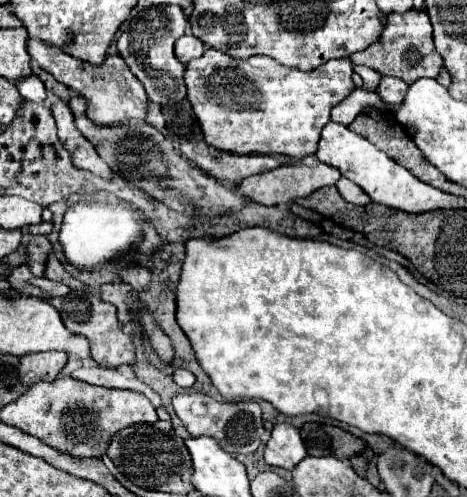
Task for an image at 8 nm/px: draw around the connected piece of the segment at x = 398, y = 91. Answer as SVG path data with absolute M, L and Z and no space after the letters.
M382 75L382 79L380 79L380 85L378 85L378 89L376 89L376 93L386 101L386 103L390 103L390 105L396 105L396 103L400 103L402 99L404 99L404 95L406 95L406 89L408 89L408 85L402 81L402 79L398 79L398 77L388 77L388 75Z

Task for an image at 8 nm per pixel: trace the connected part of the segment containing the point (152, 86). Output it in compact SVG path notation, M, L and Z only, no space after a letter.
M158 5L150 9L142 9L136 17L128 21L120 39L118 39L118 53L130 67L130 71L138 77L144 85L148 99L152 103L178 103L186 97L184 85L184 65L174 57L174 41L184 35L186 31L186 17L182 9L176 5Z

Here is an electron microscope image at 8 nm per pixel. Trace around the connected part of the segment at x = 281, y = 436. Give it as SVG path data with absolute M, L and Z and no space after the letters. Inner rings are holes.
M276 425L271 432L270 441L266 443L264 459L272 467L282 469L294 469L302 459L306 457L306 447L302 443L300 433L292 425Z

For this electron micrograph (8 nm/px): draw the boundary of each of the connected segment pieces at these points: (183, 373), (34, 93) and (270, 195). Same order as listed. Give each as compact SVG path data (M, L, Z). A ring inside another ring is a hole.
M174 369L174 381L180 385L180 387L192 387L194 385L194 375L188 371L188 369Z
M30 75L28 79L22 79L20 83L16 83L16 87L18 87L20 95L22 95L26 101L30 101L30 103L42 105L42 103L46 101L44 83L42 83L38 77L34 77L34 75Z
M308 155L296 167L282 165L278 169L272 169L272 171L262 173L262 175L246 177L246 179L242 179L242 181L236 183L236 191L240 195L244 195L246 199L250 199L250 201L258 201L260 205L278 207L278 205L290 205L294 199L308 197L310 193L314 193L320 187L334 185L338 179L340 179L340 171L336 171L336 167L330 167L326 163L320 163L314 155Z

